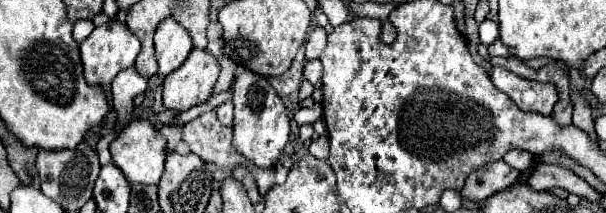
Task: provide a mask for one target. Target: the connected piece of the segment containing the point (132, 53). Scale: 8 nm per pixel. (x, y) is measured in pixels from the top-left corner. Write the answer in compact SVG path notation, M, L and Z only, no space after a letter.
M109 19L109 23L95 27L93 33L81 43L81 61L83 61L87 83L107 87L119 71L135 65L139 51L141 51L139 37L127 25L119 23L117 19Z

